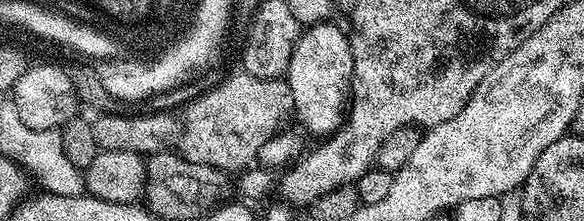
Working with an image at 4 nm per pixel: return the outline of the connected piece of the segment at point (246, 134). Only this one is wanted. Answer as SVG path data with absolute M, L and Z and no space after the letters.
M239 73L222 79L183 108L184 119L182 115L178 123L178 154L188 162L210 165L225 173L240 173L256 163L258 149L262 149L262 145L266 145L266 141L270 141L270 137L285 126L284 118L293 114L292 94L283 78L263 79Z

